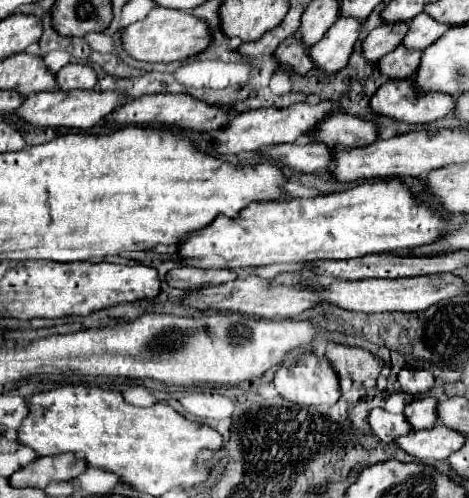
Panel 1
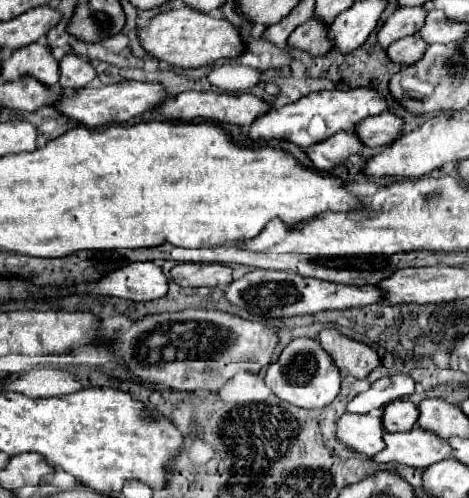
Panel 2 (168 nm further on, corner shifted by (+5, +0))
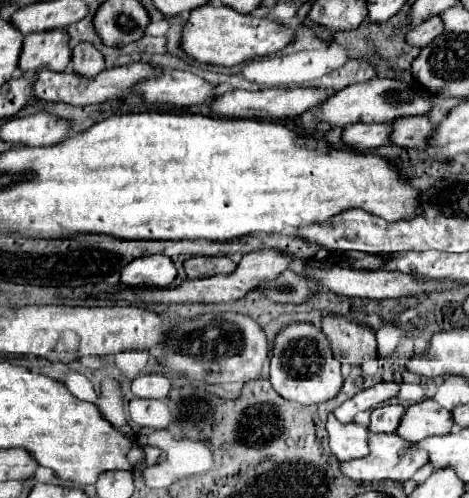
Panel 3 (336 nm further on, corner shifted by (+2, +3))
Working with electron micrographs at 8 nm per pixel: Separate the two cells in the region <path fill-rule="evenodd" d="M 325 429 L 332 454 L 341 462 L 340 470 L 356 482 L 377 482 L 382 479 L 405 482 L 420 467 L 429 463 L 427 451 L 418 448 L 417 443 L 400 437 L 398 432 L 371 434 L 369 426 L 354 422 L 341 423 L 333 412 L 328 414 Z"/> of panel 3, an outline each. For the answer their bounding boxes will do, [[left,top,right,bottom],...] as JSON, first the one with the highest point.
[[325,412,370,462],[340,432,429,482]]

